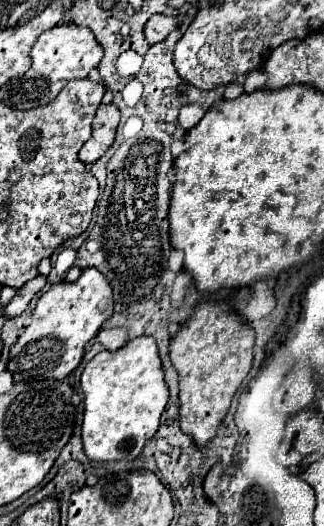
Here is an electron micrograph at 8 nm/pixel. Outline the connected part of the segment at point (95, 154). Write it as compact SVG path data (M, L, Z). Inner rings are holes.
M100 105L92 123L92 137L82 145L78 157L82 163L96 163L114 143L120 111L116 105Z

